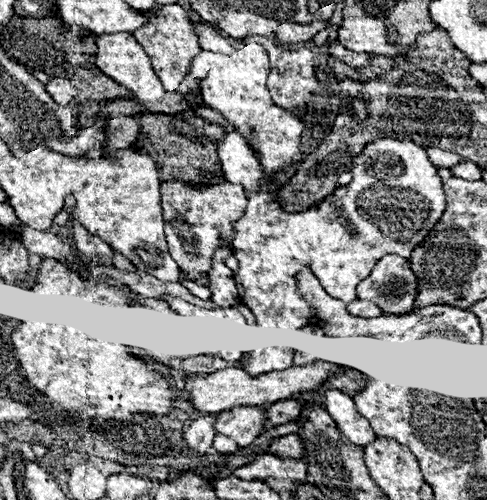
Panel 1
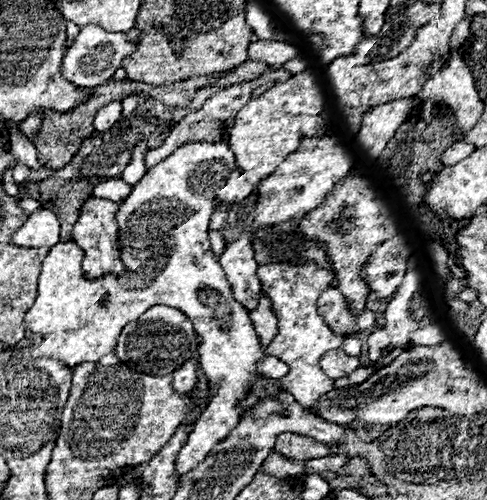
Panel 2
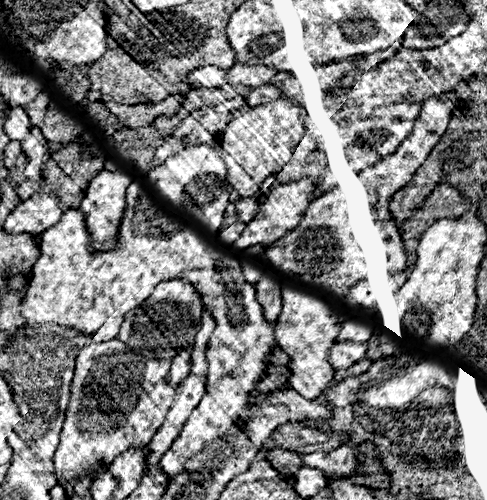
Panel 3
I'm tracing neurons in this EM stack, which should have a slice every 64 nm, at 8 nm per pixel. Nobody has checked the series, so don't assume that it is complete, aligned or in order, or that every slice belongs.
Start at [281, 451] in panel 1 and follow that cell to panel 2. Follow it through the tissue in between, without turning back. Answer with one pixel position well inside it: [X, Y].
[277, 465]

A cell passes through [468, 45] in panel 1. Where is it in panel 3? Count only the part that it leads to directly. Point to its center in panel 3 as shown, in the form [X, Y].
[69, 85]

